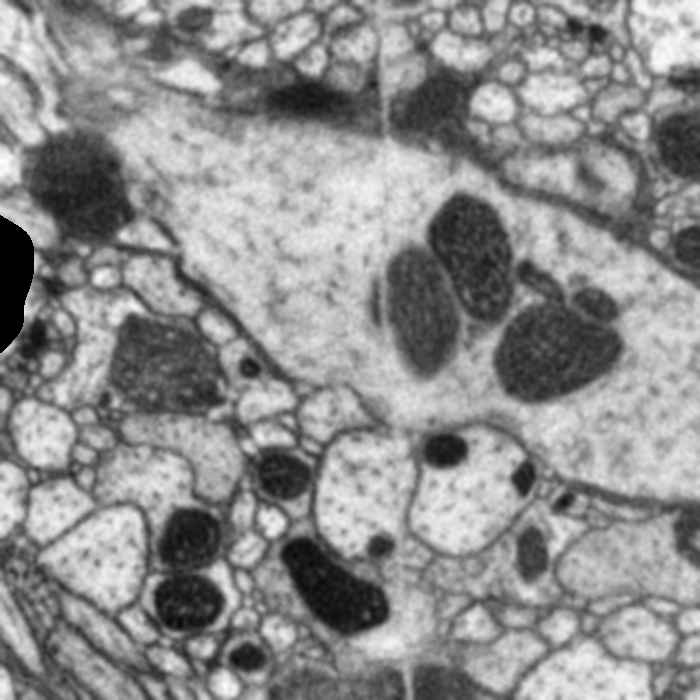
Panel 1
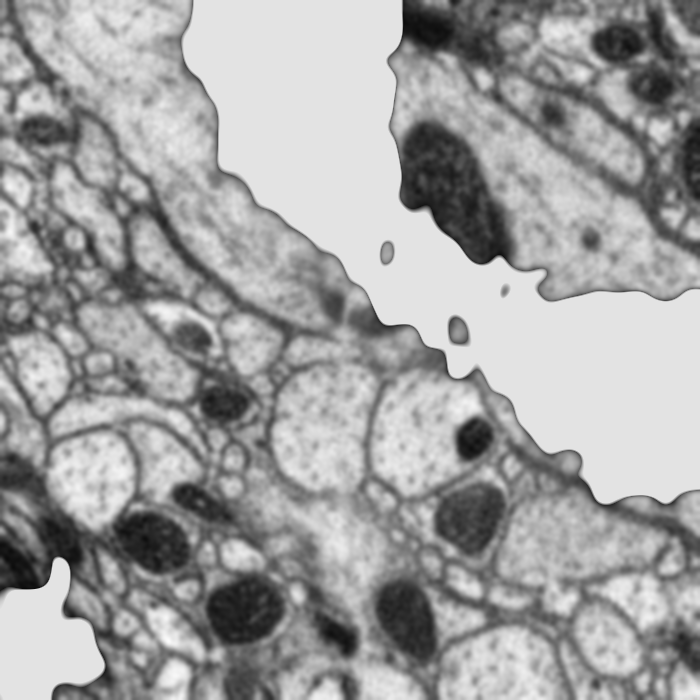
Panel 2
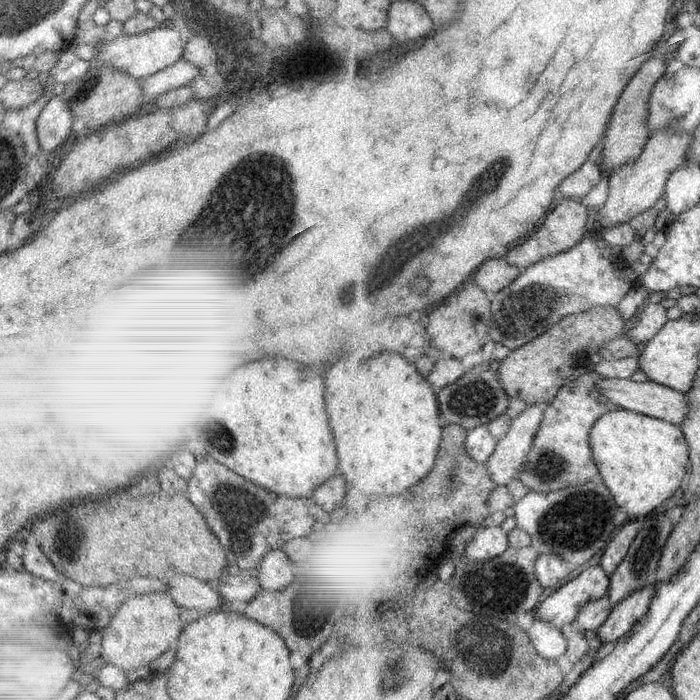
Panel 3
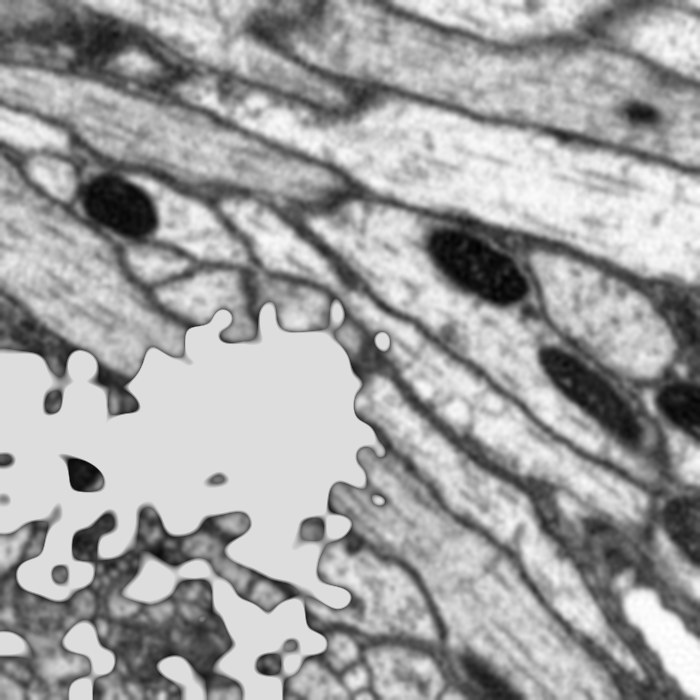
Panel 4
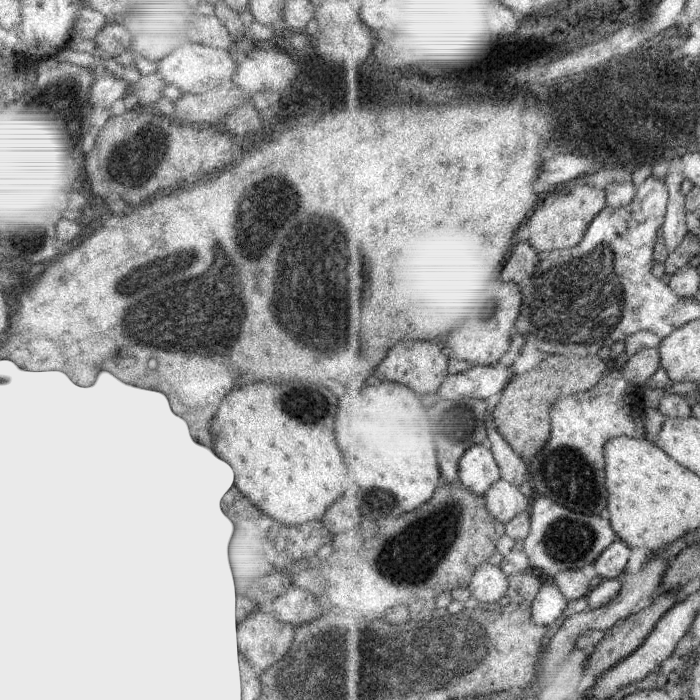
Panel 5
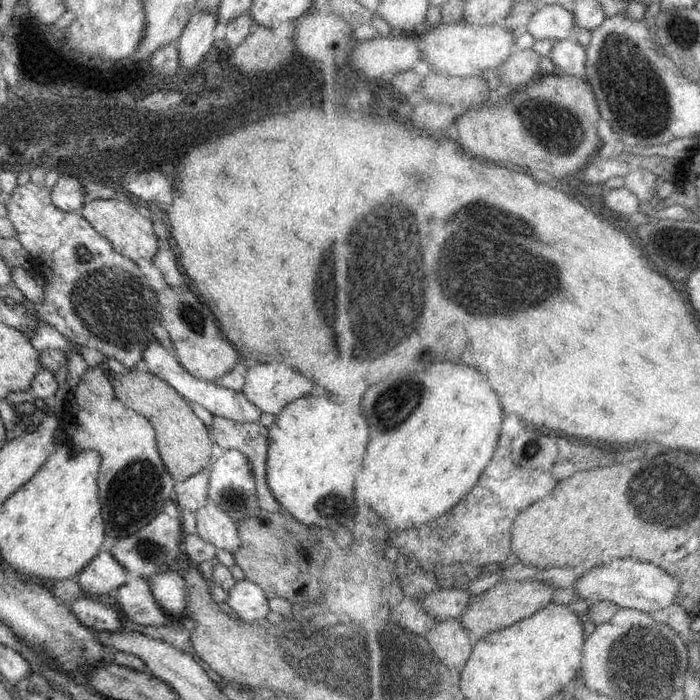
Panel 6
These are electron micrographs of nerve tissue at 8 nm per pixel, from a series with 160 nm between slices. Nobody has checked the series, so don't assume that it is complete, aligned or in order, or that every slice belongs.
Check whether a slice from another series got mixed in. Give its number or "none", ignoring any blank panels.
4

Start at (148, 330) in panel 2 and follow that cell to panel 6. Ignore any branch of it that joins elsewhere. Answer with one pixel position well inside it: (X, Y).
(183, 442)

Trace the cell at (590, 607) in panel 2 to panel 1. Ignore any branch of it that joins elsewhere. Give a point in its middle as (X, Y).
(635, 632)

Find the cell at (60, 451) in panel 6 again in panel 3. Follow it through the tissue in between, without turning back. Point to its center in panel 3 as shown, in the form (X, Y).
(647, 458)

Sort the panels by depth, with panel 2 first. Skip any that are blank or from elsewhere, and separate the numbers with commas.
2, 3, 1, 5, 6

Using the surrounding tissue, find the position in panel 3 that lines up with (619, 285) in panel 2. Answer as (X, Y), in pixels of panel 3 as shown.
(55, 290)

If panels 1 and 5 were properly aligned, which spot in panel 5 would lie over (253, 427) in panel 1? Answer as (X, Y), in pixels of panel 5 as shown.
(484, 372)

